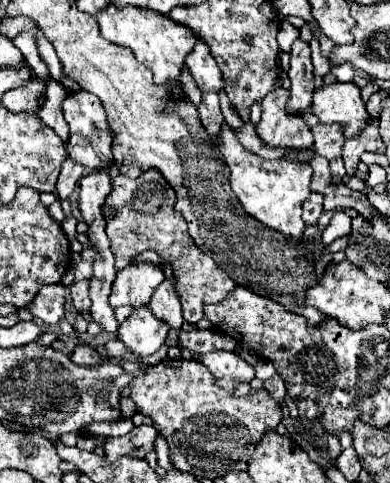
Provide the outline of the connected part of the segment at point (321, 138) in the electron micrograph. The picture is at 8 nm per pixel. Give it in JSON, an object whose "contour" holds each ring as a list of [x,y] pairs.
{"contour":[[[314,125],[314,151],[330,161],[330,171],[334,177],[344,177],[344,161],[342,161],[342,145],[344,145],[344,129],[342,125]]]}

